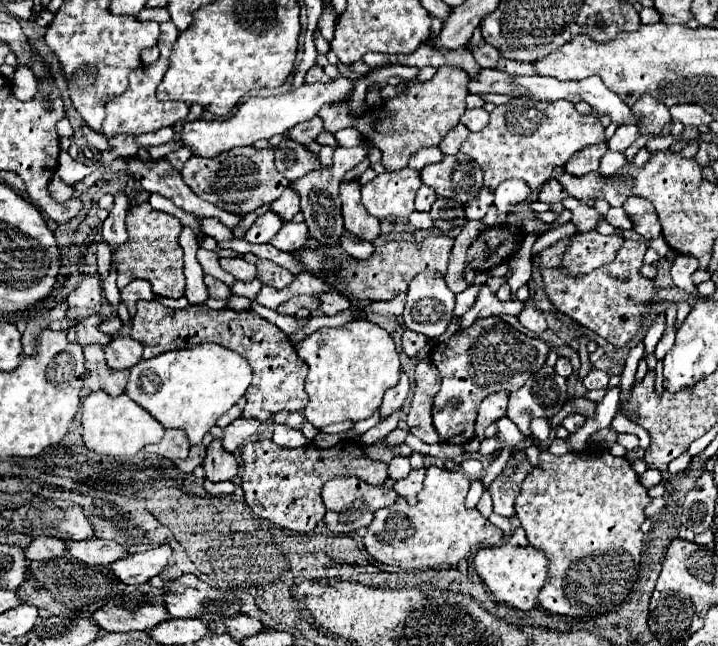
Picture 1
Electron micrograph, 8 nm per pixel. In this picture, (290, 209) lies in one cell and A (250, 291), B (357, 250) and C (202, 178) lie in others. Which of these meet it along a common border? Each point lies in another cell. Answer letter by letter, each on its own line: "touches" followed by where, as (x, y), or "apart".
A: apart
B: apart
C: touches (280, 194)

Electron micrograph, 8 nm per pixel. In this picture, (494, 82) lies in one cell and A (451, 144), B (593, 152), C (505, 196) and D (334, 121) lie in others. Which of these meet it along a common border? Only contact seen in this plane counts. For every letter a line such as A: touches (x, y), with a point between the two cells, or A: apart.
A: apart
B: apart
C: apart
D: touches (466, 86)

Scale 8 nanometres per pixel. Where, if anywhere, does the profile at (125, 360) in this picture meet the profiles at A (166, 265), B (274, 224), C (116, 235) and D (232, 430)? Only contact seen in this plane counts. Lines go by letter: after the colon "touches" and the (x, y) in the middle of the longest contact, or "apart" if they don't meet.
A: apart
B: apart
C: apart
D: apart

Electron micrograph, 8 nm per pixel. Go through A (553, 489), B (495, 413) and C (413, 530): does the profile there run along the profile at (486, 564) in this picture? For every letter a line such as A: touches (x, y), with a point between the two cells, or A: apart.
A: touches (546, 572)
B: apart
C: touches (488, 546)

